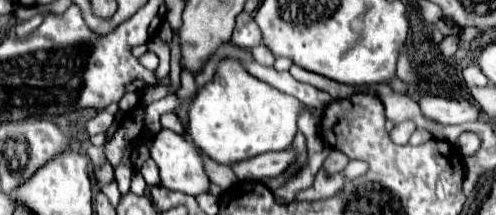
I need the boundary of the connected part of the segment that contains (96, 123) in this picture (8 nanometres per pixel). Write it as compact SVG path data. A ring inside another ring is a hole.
M100 110L96 118L92 118L92 120L86 122L88 134L100 134L100 132L106 132L106 128L110 128L112 122L114 122L114 114L110 114L108 110Z

